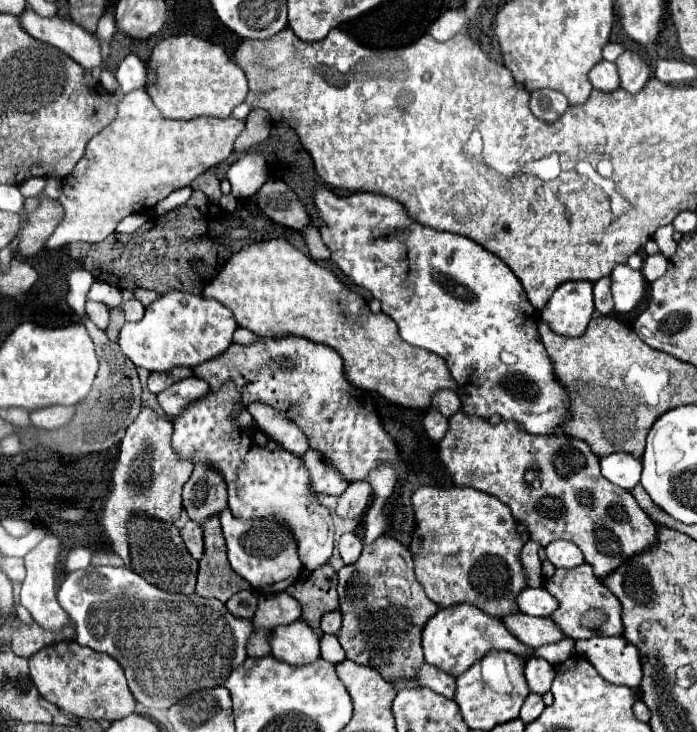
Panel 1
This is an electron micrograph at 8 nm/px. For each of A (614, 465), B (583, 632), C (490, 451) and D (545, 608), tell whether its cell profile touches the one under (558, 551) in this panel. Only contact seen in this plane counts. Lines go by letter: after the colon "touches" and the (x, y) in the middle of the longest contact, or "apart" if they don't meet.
A: apart
B: touches (570, 568)
C: touches (571, 542)
D: apart

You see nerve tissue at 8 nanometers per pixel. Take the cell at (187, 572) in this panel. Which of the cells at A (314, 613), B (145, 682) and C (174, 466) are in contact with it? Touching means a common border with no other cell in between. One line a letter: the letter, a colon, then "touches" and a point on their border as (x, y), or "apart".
A: apart
B: touches (157, 586)
C: touches (128, 542)

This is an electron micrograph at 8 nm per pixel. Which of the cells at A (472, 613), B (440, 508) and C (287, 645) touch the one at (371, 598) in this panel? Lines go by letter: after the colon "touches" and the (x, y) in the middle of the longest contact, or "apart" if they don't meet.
A: touches (421, 633)
B: touches (418, 580)
C: apart

